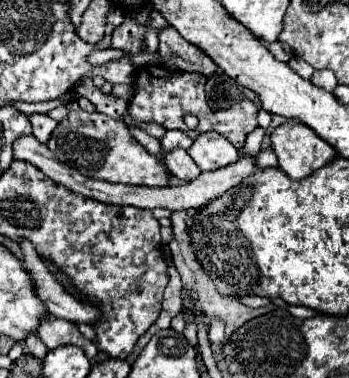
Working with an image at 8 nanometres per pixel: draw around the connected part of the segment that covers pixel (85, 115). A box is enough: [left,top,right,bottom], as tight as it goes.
[47,108,169,188]

